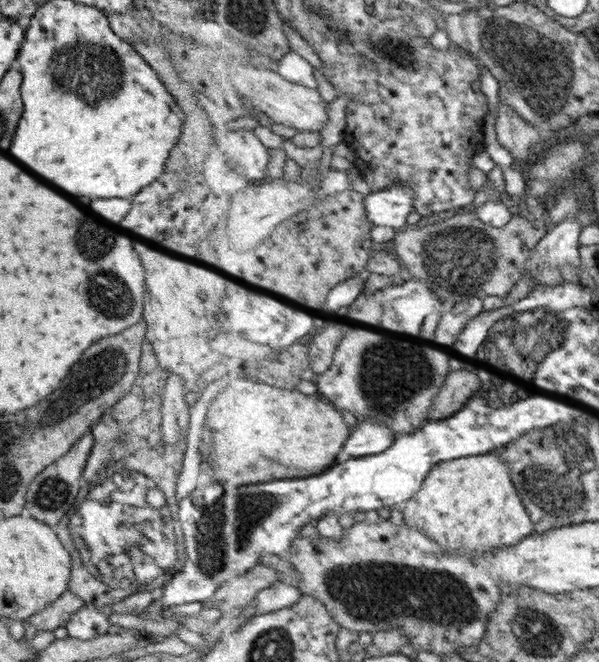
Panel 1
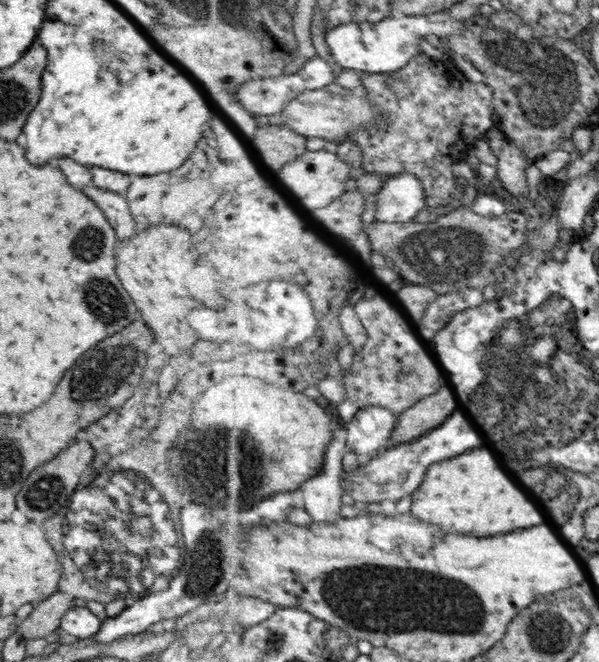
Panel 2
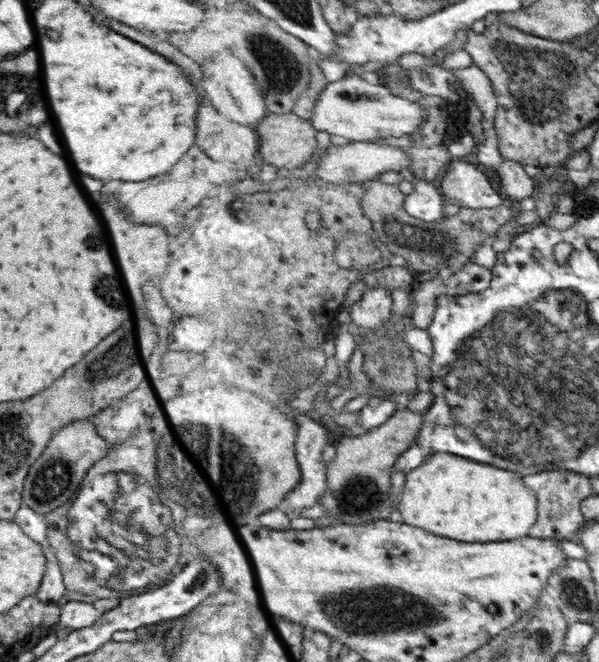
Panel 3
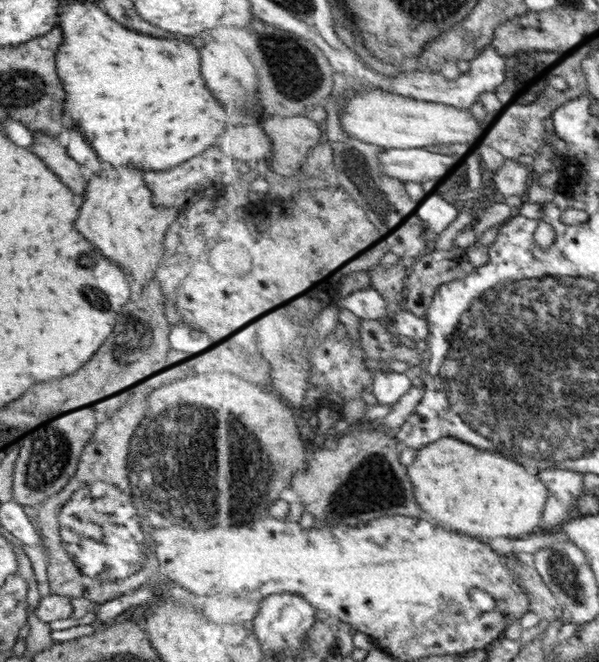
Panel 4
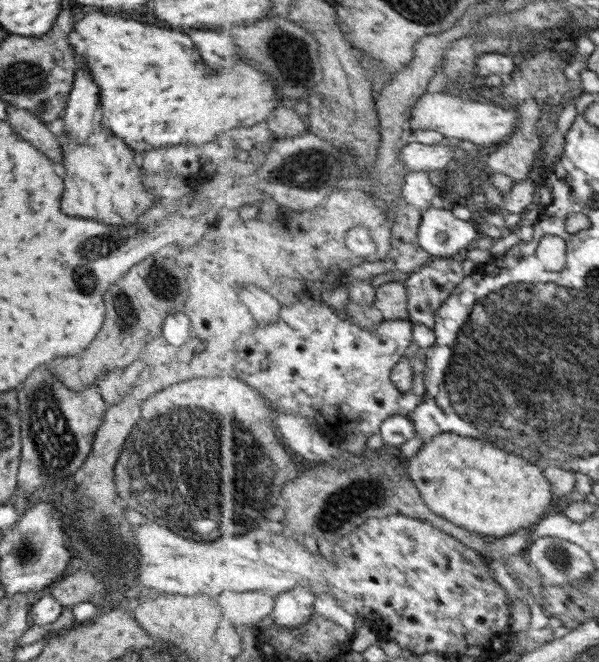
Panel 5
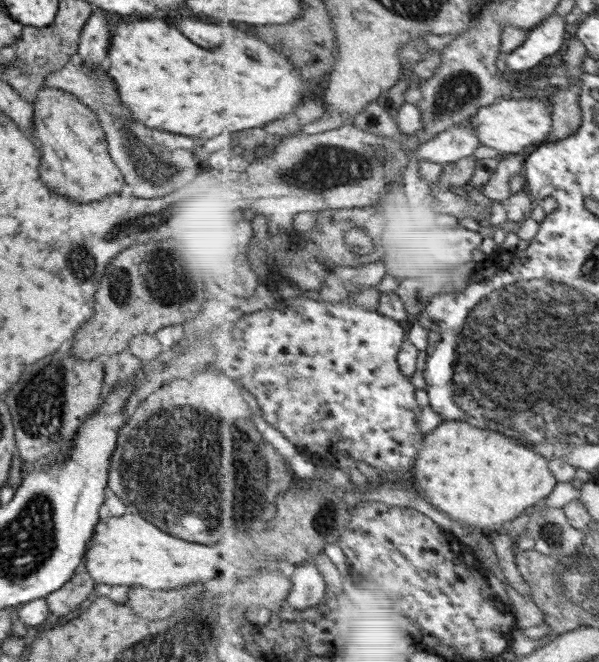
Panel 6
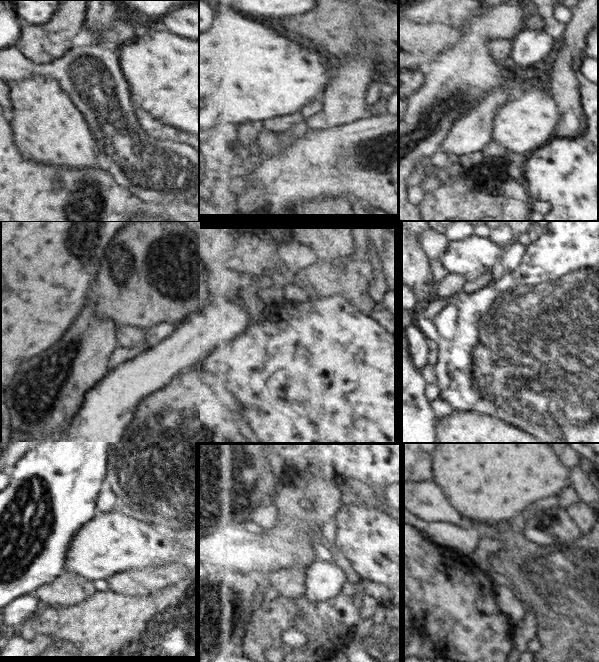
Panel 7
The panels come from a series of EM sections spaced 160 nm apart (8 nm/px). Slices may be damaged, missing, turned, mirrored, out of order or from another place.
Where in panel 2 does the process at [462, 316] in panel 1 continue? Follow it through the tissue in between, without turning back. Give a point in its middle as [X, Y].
[445, 308]

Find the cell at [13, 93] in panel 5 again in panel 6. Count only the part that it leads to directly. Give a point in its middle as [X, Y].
[41, 52]

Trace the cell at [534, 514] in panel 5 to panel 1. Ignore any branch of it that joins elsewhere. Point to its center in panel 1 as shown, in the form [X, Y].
[471, 504]

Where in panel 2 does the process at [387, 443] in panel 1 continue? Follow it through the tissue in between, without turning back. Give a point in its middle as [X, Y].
[369, 431]

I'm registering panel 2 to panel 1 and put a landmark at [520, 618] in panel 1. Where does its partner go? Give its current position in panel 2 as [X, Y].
[526, 618]

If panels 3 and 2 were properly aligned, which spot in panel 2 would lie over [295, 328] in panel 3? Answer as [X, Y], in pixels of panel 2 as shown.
[316, 314]

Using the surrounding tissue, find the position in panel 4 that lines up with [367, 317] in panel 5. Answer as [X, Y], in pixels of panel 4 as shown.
[363, 311]

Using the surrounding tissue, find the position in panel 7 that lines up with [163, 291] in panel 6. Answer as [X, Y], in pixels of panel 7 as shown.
[165, 292]

